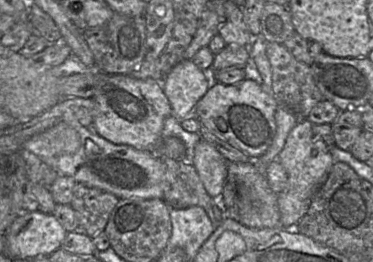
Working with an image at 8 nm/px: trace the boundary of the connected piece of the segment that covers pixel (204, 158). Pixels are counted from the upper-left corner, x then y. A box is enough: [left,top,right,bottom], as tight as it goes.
[192,139,227,198]

